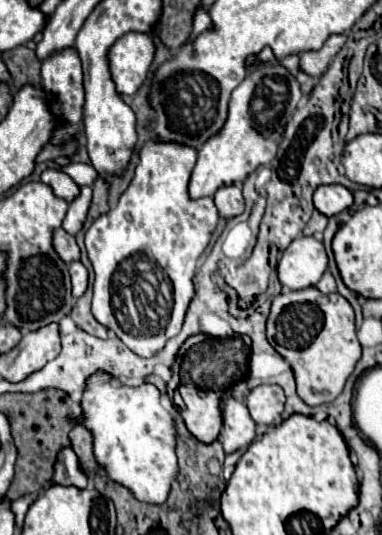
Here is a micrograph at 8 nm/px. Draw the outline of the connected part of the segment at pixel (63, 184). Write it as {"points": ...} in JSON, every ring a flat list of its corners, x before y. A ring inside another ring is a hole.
{"points":[[45,170,41,174,41,182,51,186,53,194,57,198,63,198,65,202,73,202,79,196,79,186,61,170]]}

